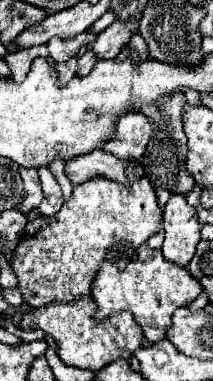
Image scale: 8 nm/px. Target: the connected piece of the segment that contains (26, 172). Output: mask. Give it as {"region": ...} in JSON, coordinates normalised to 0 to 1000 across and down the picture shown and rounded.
{"region":[[[94,438],[103,454],[103,475],[113,480],[113,507],[122,517],[103,522],[103,533],[75,543],[94,559],[131,564],[150,549],[178,549],[188,528],[197,528],[197,491],[188,491],[188,470],[178,470],[178,449],[169,441]]]}

